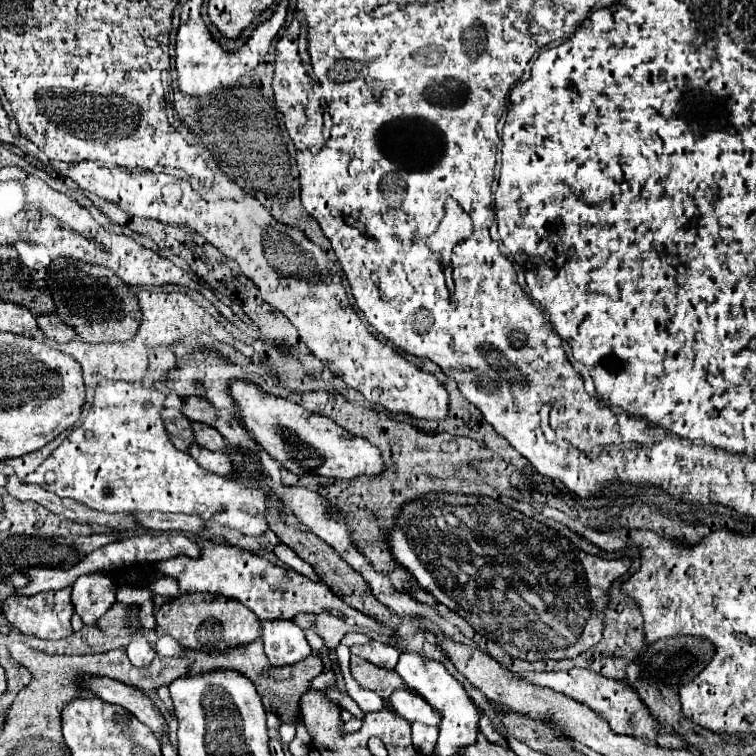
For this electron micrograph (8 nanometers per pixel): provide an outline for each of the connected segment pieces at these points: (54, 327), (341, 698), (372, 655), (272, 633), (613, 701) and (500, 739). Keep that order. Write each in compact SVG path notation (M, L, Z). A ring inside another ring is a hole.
M56 314L38 316L38 328L44 332L46 338L56 340L56 342L70 342L76 338L76 332L68 324L60 322L60 318Z
M328 688L328 694L330 694L330 698L334 698L334 702L336 702L342 710L348 710L348 712L352 712L352 714L354 714L354 716L358 716L358 718L360 718L360 714L362 714L362 718L366 716L366 714L356 706L356 702L354 702L350 696L346 696L346 694L338 692L336 688Z
M370 642L366 646L352 646L350 654L362 656L372 664L382 666L382 668L390 668L390 670L396 666L398 656L400 656L400 652L394 646L386 646L386 644L380 644L380 642Z
M290 620L262 622L260 638L272 666L296 664L310 656L310 644L304 638L304 630Z
M572 668L566 672L520 672L516 674L518 678L542 686L542 688L550 688L558 694L564 694L580 704L586 704L590 710L594 710L598 716L602 716L610 728L618 734L628 734L634 738L654 738L656 732L662 728L646 710L646 706L642 704L642 700L638 698L638 694L630 688L626 688L622 682L600 676L592 670L582 670L582 668Z
M486 716L482 718L480 730L482 730L482 734L484 734L490 742L496 742L496 744L500 744L500 746L508 746L508 744L506 744L506 738L504 738L502 734L498 734L498 732L492 728L492 724L490 724L490 720L488 720Z

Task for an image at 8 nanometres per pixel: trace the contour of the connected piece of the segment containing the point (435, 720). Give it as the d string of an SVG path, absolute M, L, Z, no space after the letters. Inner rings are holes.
M394 690L388 702L408 722L422 722L428 726L438 726L442 720L442 714L434 706L430 706L420 694L414 694L410 690Z

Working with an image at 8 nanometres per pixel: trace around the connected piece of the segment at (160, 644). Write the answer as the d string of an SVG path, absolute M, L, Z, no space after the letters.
M170 636L158 638L158 642L156 642L156 652L158 652L158 654L164 654L164 656L178 656L178 658L184 658L182 654L186 654L184 648L182 648L176 640L172 640Z

